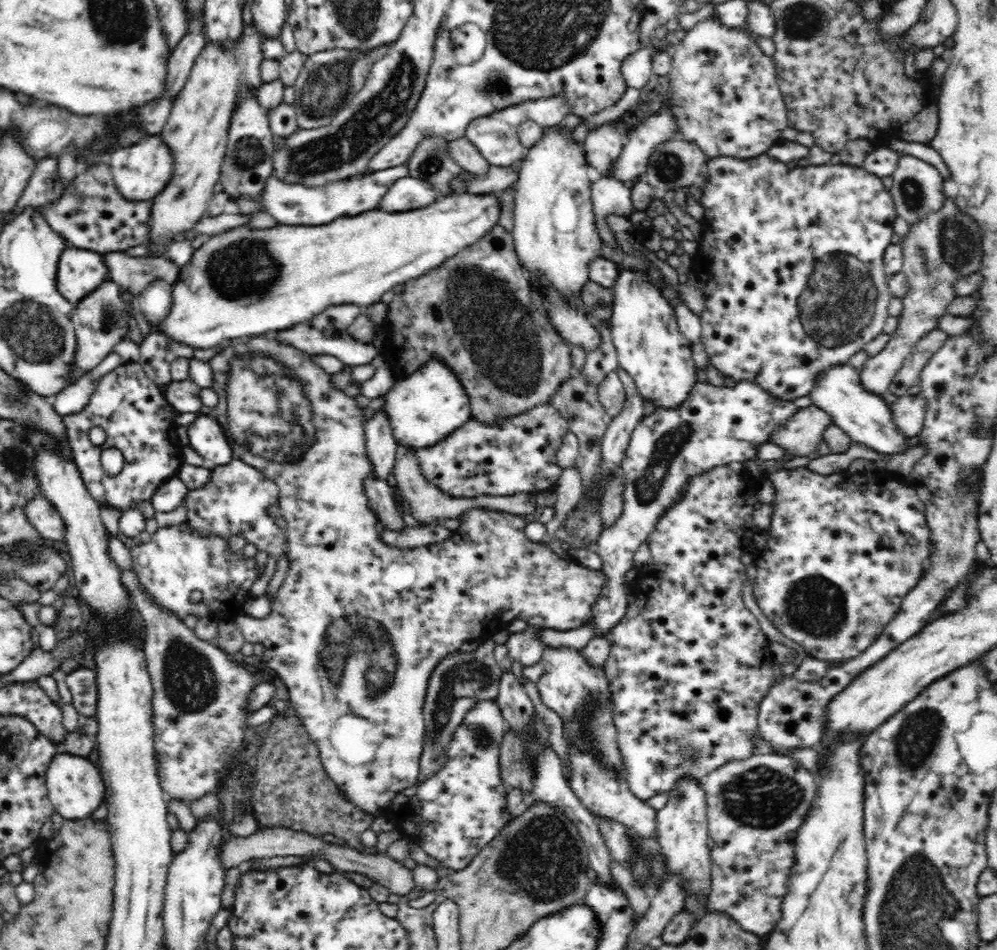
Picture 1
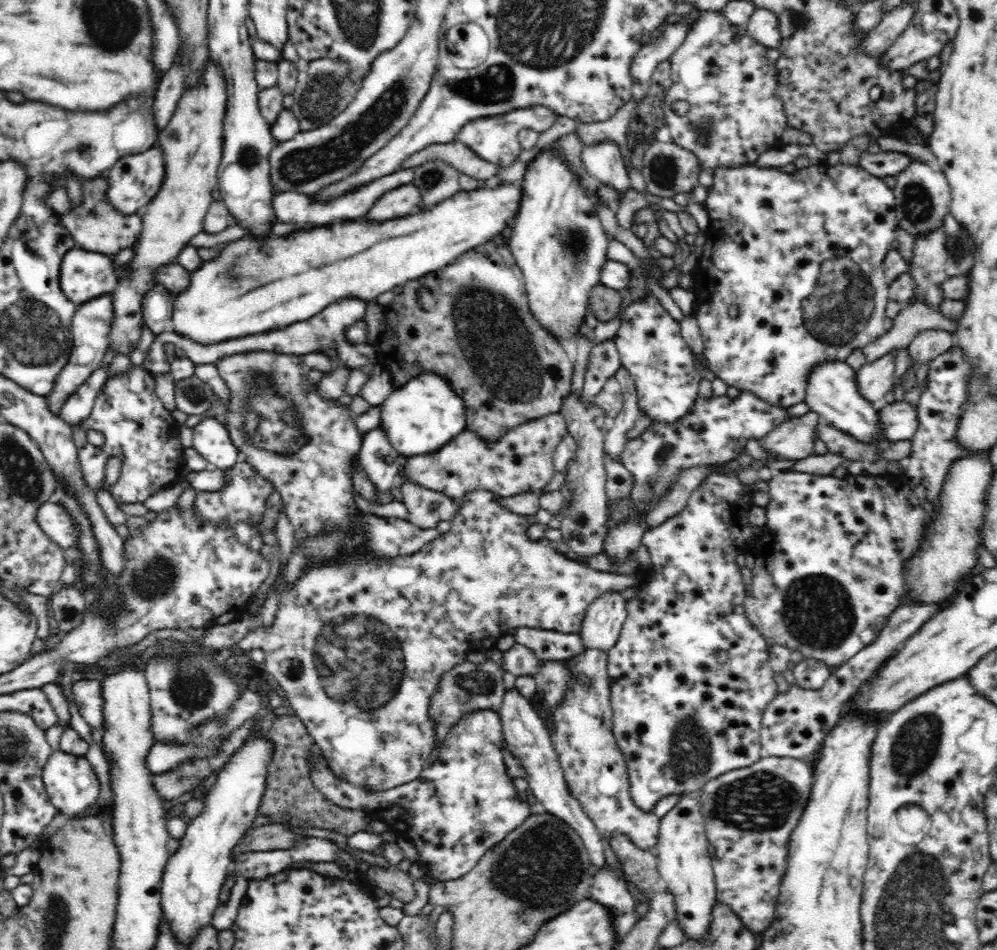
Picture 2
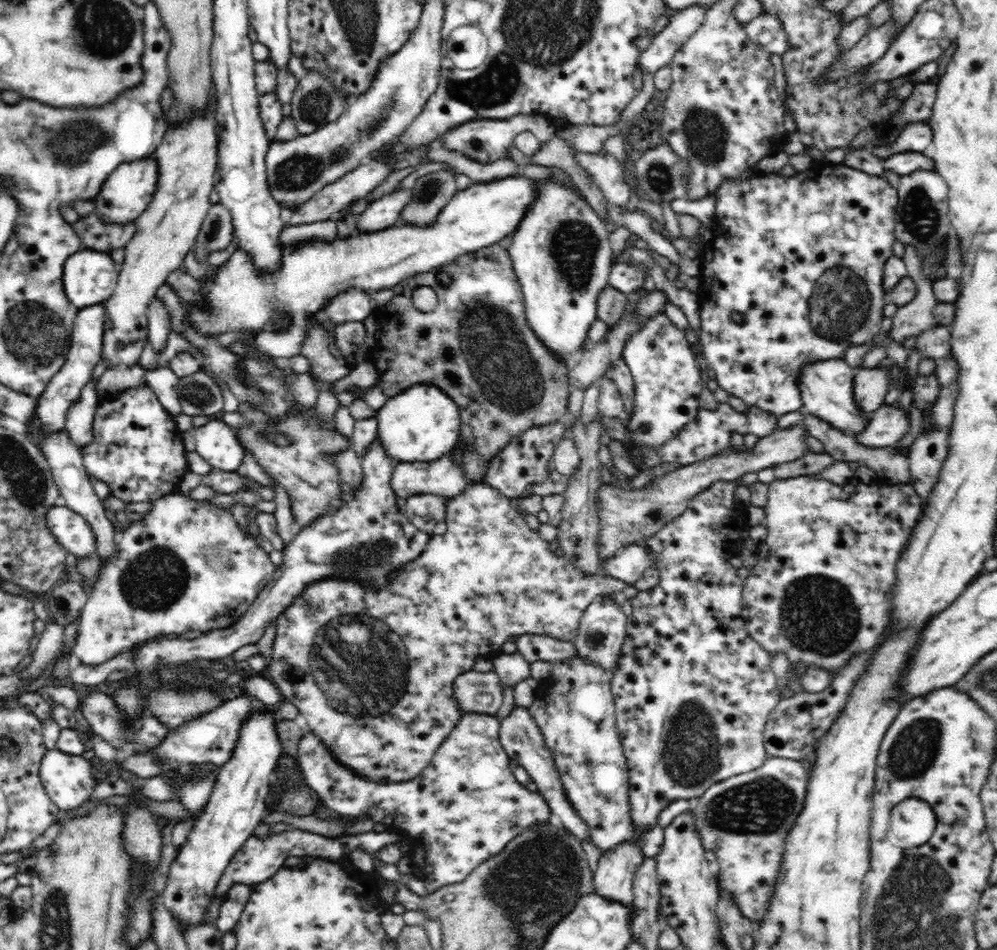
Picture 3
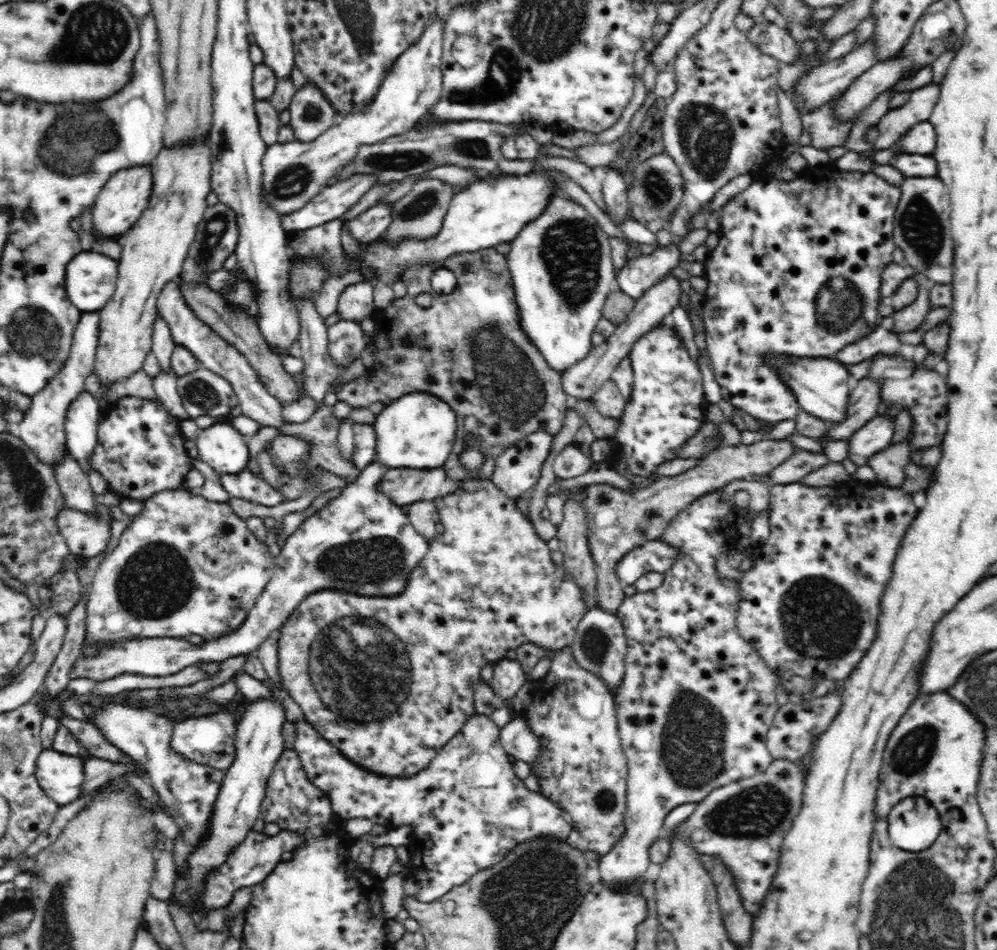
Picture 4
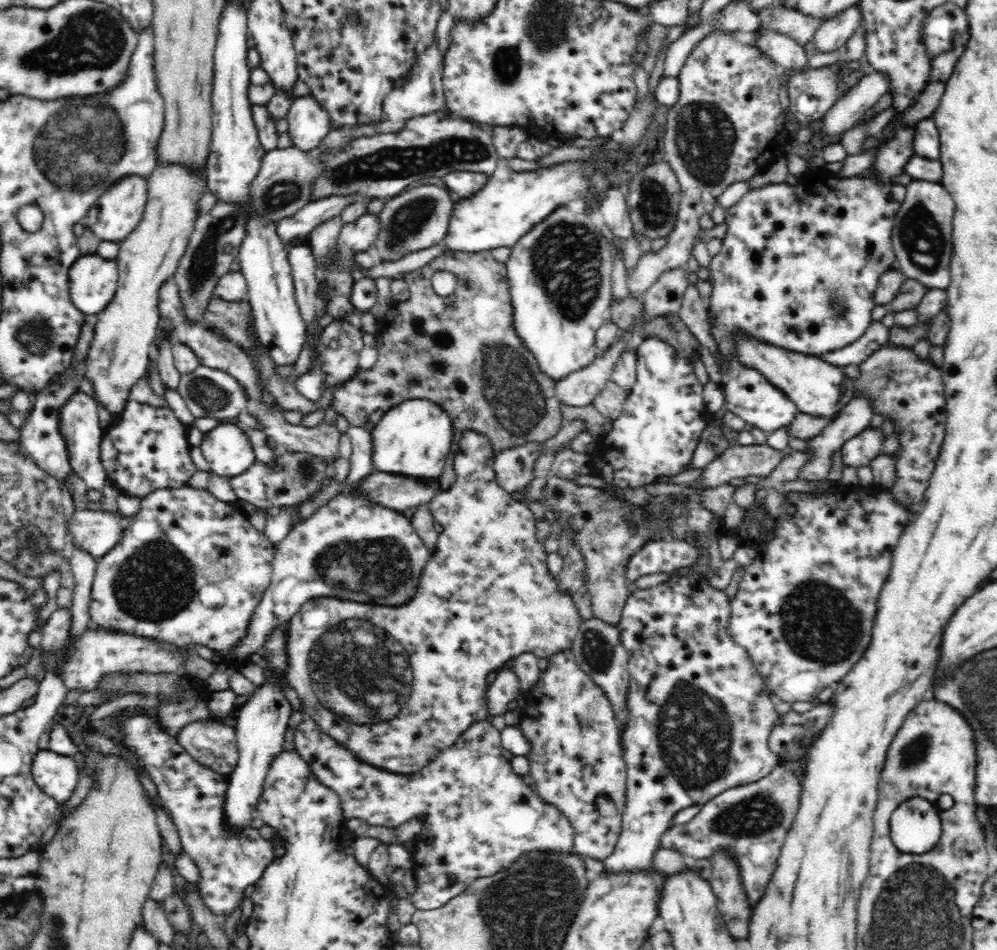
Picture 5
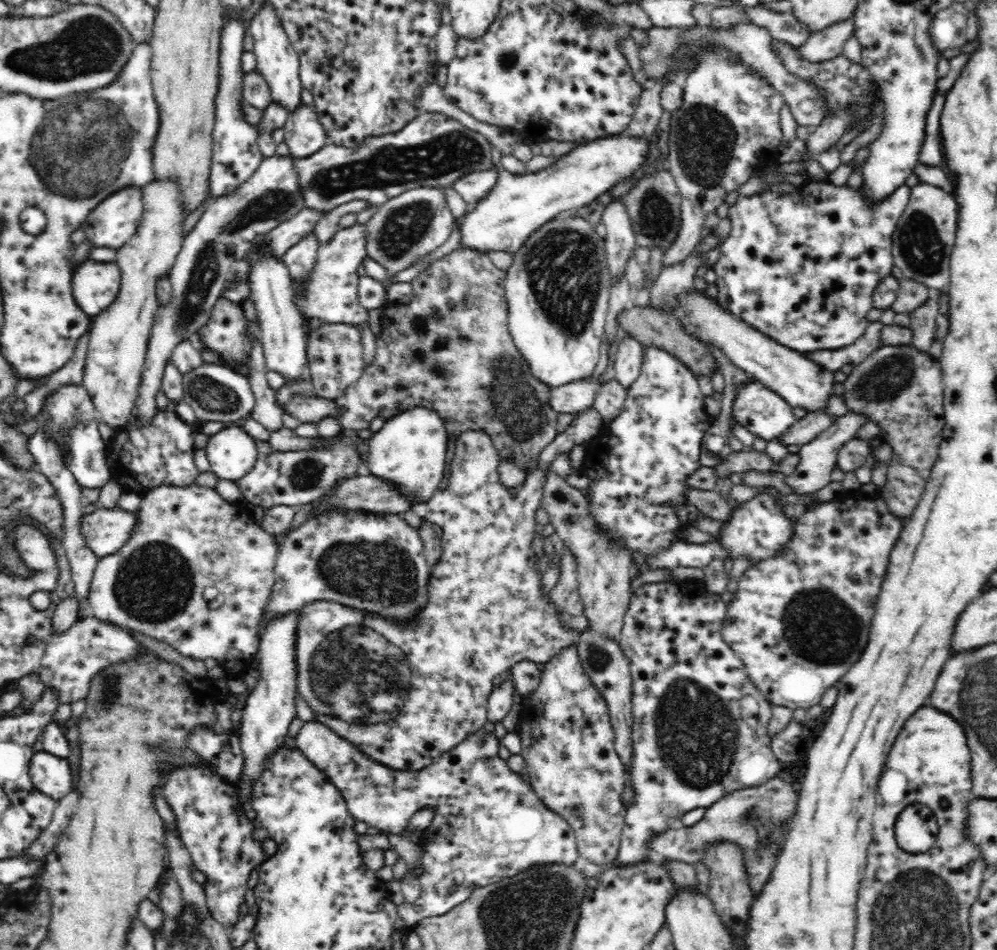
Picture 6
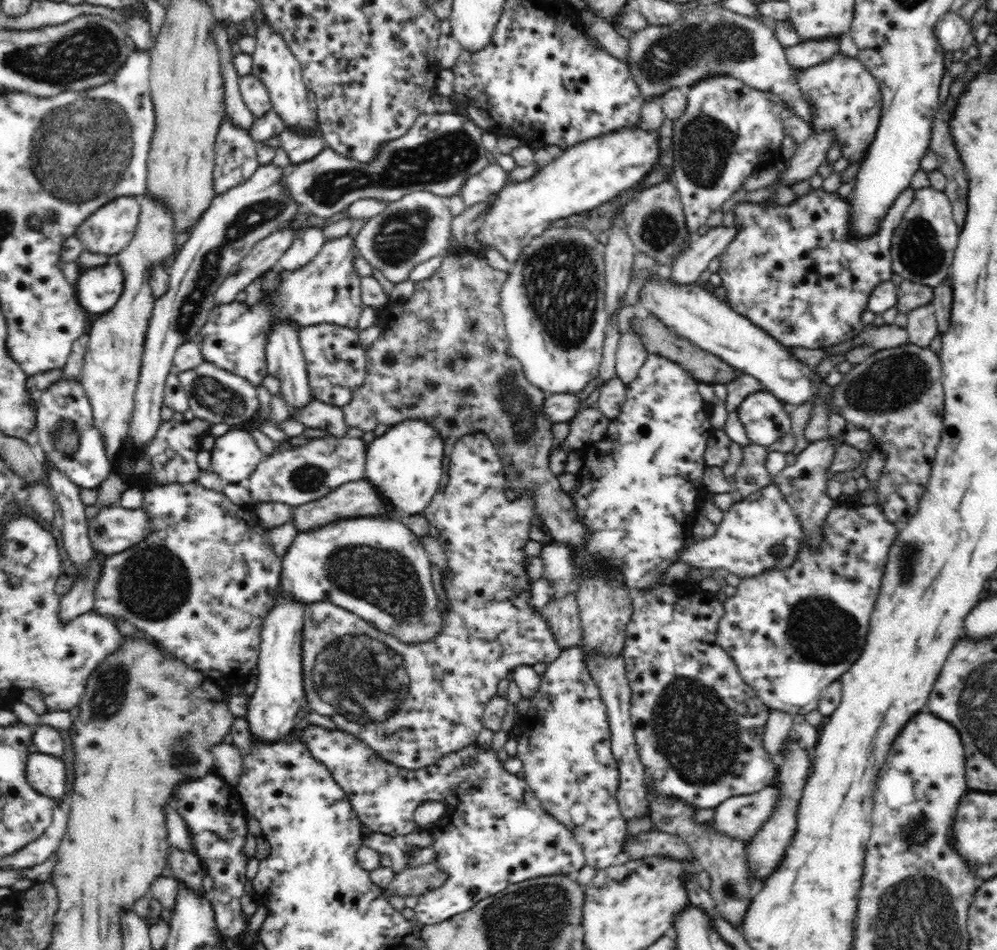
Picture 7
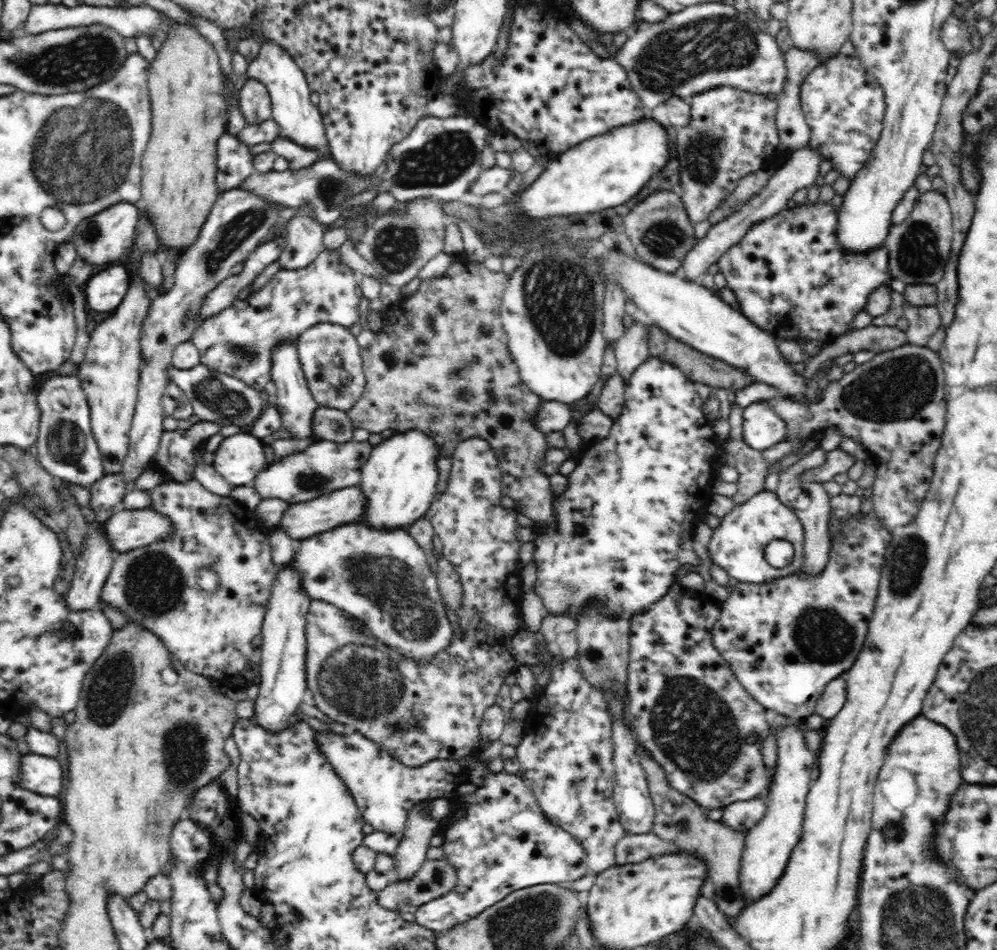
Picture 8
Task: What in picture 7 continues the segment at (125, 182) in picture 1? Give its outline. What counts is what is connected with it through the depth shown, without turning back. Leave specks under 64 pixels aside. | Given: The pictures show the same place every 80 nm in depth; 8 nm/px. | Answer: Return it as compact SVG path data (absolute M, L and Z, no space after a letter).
M120 196L104 204L93 212L83 224L80 224L77 232L78 240L88 252L104 254L104 256L114 259L118 252L122 252L135 236L135 231L139 222L141 211L140 198L136 196Z

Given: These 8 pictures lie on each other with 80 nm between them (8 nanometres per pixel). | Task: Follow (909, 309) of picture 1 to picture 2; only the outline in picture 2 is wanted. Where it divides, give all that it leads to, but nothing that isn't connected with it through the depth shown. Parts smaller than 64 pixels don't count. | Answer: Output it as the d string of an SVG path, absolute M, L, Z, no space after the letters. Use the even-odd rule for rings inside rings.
M951 212L944 216L942 222L943 226L933 229L932 233L925 233L915 238L912 260L906 270L914 279L914 296L910 298L909 303L924 301L936 310L940 303L946 299L941 289L941 282L951 276L968 274L973 267L976 252L972 237L968 235L968 231L960 225L960 222L955 222ZM892 350L874 362L864 363L856 371L860 394L872 404L882 404L884 395L893 388L895 383L892 381L895 368Z

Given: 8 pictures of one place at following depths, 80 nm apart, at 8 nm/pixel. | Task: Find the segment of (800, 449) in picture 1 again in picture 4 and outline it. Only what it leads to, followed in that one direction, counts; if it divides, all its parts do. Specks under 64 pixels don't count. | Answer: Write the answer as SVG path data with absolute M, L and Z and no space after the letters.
M789 437L783 441L774 441L769 438L761 439L750 445L726 445L719 447L708 453L694 467L679 475L668 476L657 480L649 485L649 487L636 491L635 493L625 493L620 489L607 484L591 484L582 488L583 507L587 514L588 525L588 546L596 566L596 600L600 609L604 612L616 615L620 606L625 600L624 585L620 581L617 573L618 562L622 560L622 556L626 556L633 548L642 546L648 541L658 539L660 534L666 530L666 527L671 523L679 512L682 512L692 501L696 500L708 492L720 489L725 484L730 484L732 481L740 481L750 479L751 476L768 475L776 466L780 466L782 462L788 460L798 447L792 444Z

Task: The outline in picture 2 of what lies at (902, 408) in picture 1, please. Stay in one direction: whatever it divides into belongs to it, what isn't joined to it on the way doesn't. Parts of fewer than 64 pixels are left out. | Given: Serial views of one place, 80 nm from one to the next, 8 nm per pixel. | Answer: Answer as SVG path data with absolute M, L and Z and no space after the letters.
M906 399L879 407L879 428L888 442L911 440L918 427L917 407Z

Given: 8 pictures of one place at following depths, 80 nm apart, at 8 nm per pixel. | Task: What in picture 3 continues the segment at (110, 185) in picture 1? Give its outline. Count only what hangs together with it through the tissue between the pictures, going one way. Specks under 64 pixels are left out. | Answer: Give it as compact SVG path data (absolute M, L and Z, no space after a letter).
M92 210L87 217L79 216L79 220L72 225L76 235L82 240L85 248L92 249L94 251L102 251L103 253L109 253L117 248L123 248L128 244L128 241L132 240L132 236L136 235L136 222L132 222L126 225L106 224L100 221L97 212Z

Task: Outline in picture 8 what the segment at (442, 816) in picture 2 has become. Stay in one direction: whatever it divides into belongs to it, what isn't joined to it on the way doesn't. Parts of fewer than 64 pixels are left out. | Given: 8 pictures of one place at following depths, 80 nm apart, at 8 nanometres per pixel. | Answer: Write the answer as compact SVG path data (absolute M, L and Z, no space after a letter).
M315 731L314 741L352 793L364 822L371 824L375 831L391 835L403 831L409 810L418 801L445 798L450 801L452 811L461 807L467 808L463 819L453 823L449 817L450 823L440 831L443 836L441 847L445 853L444 860L456 869L458 880L456 880L456 886L448 894L442 894L418 906L415 912L415 922L428 930L448 932L456 924L462 924L476 914L484 912L486 908L494 906L518 888L522 890L534 884L570 884L588 874L585 851L581 844L572 836L572 833L566 832L548 820L532 789L524 782L521 775L508 774L505 771L492 773L488 769L489 764L479 760L477 751L469 753L464 758L458 758L458 760L452 758L450 760L431 760L422 766L410 768L400 763L388 751L384 751L378 743L372 742L356 731L348 732L348 735Z

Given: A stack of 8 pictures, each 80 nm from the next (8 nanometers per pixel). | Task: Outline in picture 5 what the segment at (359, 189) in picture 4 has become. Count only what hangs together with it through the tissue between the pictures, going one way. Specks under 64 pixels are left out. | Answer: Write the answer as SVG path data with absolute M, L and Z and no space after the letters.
M346 194L310 200L296 214L277 222L278 237L282 245L288 249L300 245L325 220L340 215L344 207L359 199L358 194Z

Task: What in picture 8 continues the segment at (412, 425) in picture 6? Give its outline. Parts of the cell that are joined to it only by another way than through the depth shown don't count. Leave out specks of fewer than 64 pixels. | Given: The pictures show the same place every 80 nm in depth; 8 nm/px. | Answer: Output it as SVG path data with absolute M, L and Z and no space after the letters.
M419 430L387 434L380 444L373 447L368 461L361 468L361 479L358 485L367 498L367 509L358 521L376 530L390 530L390 528L407 529L416 520L420 520L430 508L437 493L439 479L437 454L438 449L431 436Z

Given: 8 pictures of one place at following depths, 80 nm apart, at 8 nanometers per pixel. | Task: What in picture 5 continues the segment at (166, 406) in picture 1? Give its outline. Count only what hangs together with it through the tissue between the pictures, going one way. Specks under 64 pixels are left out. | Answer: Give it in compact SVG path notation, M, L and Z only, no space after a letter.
M137 401L126 402L126 408L120 416L112 420L108 429L103 430L100 442L100 461L106 469L106 475L121 492L142 498L159 488L182 488L196 474L197 466L190 456L190 443L185 425L170 407L154 407Z

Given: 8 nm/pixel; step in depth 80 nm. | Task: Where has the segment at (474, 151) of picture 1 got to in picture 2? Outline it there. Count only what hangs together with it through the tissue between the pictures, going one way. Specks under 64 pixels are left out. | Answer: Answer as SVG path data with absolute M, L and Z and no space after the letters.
M458 141L428 145L424 150L412 154L402 162L401 169L408 170L421 166L424 162L440 160L448 163L460 173L480 182L491 183L500 172L500 166L477 156L471 148Z

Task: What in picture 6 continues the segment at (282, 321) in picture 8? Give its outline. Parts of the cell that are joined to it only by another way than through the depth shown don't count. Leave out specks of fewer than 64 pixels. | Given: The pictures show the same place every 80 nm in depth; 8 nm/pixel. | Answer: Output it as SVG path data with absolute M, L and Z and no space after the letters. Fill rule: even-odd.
M355 224L351 228L341 229L326 244L321 244L317 250L317 259L309 275L297 286L294 282L296 308L303 319L308 322L318 318L320 322L334 324L360 325L368 320L368 309L358 300L358 266L367 256L366 226ZM220 297L212 307L209 322L202 327L197 336L201 344L210 352L217 354L225 364L232 364L232 367L244 377L250 377L251 367L248 363L248 339L246 339L246 316L241 303L233 302L225 297Z

